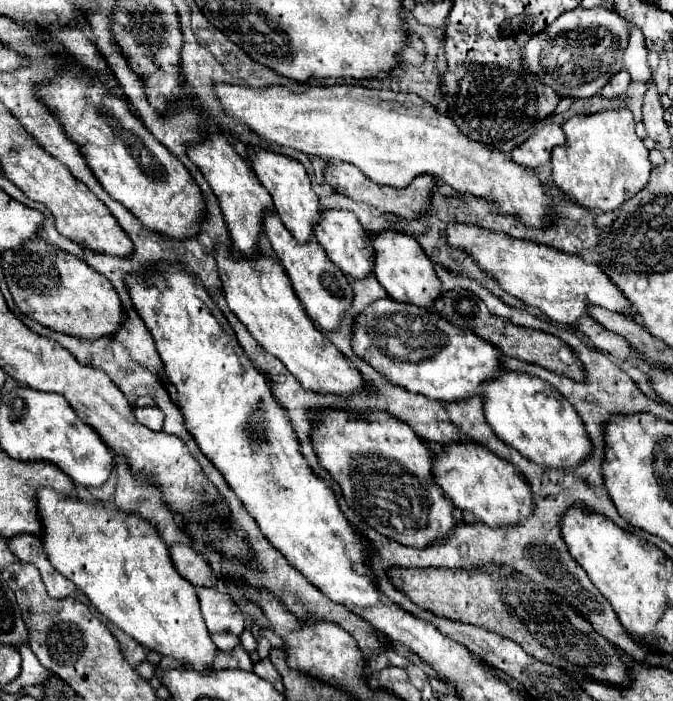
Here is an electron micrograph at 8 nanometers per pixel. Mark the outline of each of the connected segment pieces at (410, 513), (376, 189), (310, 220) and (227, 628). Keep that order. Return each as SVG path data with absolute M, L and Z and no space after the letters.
M326 411L312 433L318 461L340 483L346 503L352 509L356 509L356 513L362 515L362 519L380 535L394 539L406 547L422 549L448 537L458 525L458 521L452 515L454 503L442 493L440 485L434 481L432 451L404 421L398 421L396 417L390 417L386 413L356 417L348 411Z
M330 161L328 166L324 170L325 181L336 191L336 193L342 193L354 201L362 201L362 203L368 203L380 211L386 211L386 213L394 213L394 215L400 215L400 217L406 217L406 219L414 219L428 203L428 197L432 193L432 189L436 187L436 181L434 177L430 175L418 175L412 185L404 187L404 189L396 189L396 187L388 187L388 185L378 185L378 183L372 183L370 179L366 179L364 174L354 165L346 162L334 162Z
M250 149L248 157L252 159L252 169L258 175L260 183L272 195L276 213L280 215L284 227L294 235L294 239L298 243L304 245L304 243L312 241L312 237L314 237L314 225L320 221L322 209L320 209L318 195L314 193L310 177L304 171L304 167L298 161L290 159L290 157L276 155L276 153L270 153L270 151L264 151L264 149Z
M200 589L198 591L198 599L200 599L200 609L206 621L206 627L210 633L234 633L240 635L244 631L244 615L238 609L238 605L234 603L234 599L228 593L220 593L218 589Z

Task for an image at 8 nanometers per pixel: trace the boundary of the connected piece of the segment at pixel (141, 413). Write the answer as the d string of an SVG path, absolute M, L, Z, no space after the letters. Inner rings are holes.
M134 407L134 417L136 417L138 423L146 425L152 431L160 431L162 429L164 413L158 407Z

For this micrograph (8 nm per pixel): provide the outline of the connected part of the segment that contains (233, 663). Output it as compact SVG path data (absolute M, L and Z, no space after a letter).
M236 647L232 653L224 653L220 651L216 661L214 661L216 669L242 669L242 671L252 671L254 663L248 655L248 651L244 647Z

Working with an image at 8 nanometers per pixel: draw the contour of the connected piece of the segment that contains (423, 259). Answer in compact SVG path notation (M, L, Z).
M382 231L372 239L372 247L376 251L376 265L374 275L380 285L388 291L394 301L402 301L408 305L430 309L442 293L442 281L438 279L432 261L426 257L424 249L416 239L396 231Z

